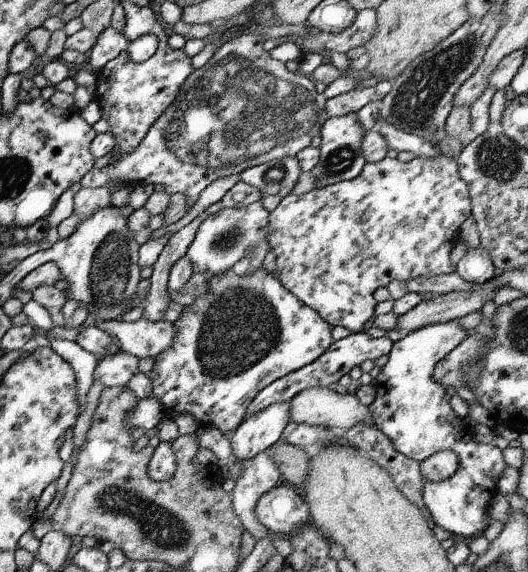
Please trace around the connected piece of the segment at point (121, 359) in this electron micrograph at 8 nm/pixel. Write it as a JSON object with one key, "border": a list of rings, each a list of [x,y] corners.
{"border":[[[119,350],[116,354],[105,356],[105,358],[96,365],[94,381],[101,381],[105,387],[126,386],[129,380],[140,372],[138,368],[139,360],[140,359],[132,353],[127,353],[123,350]]]}

